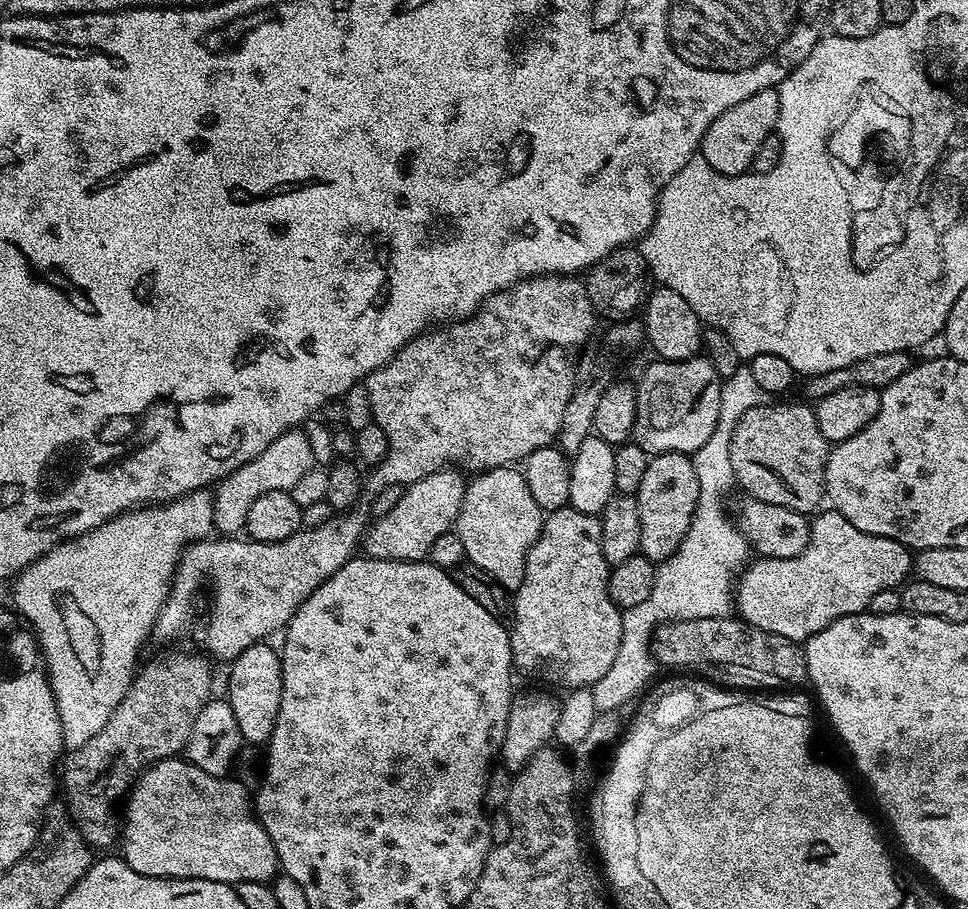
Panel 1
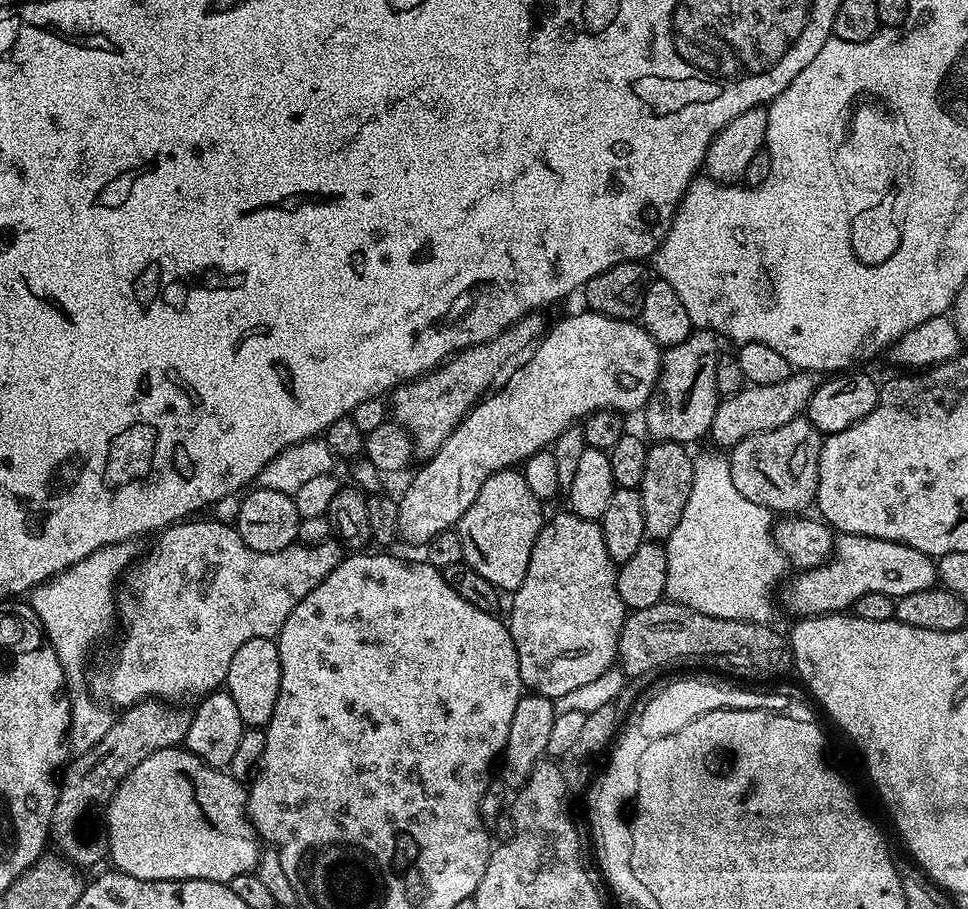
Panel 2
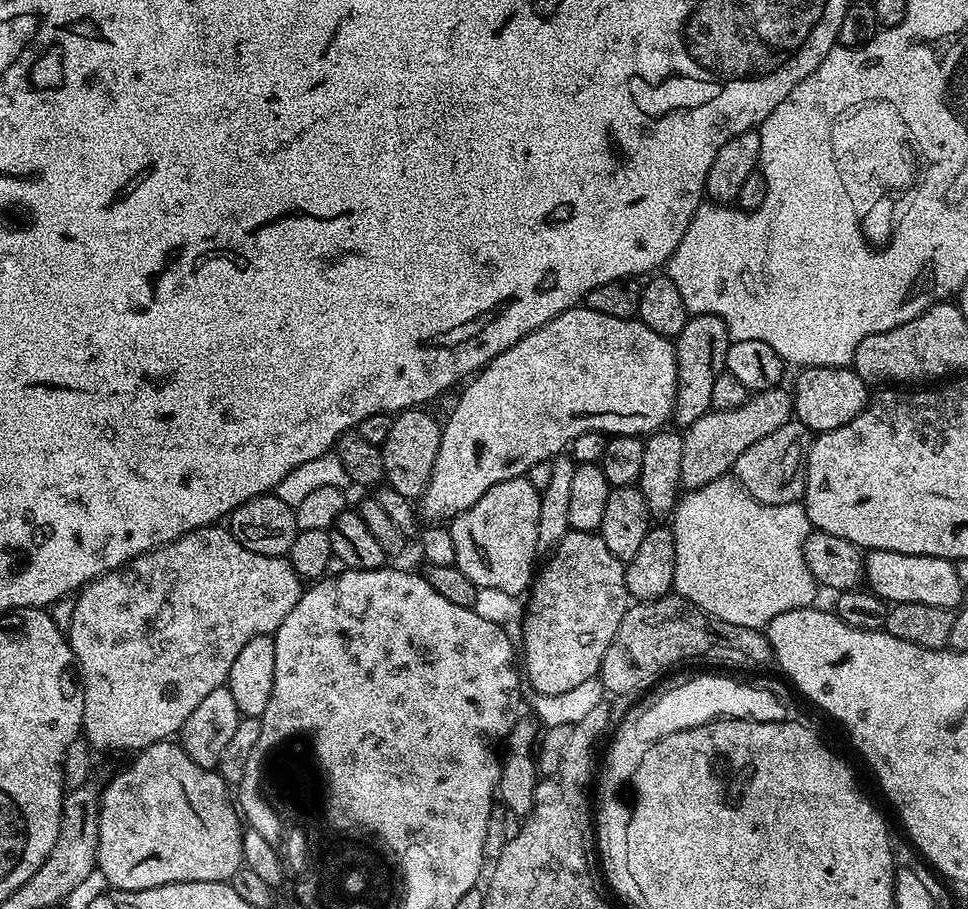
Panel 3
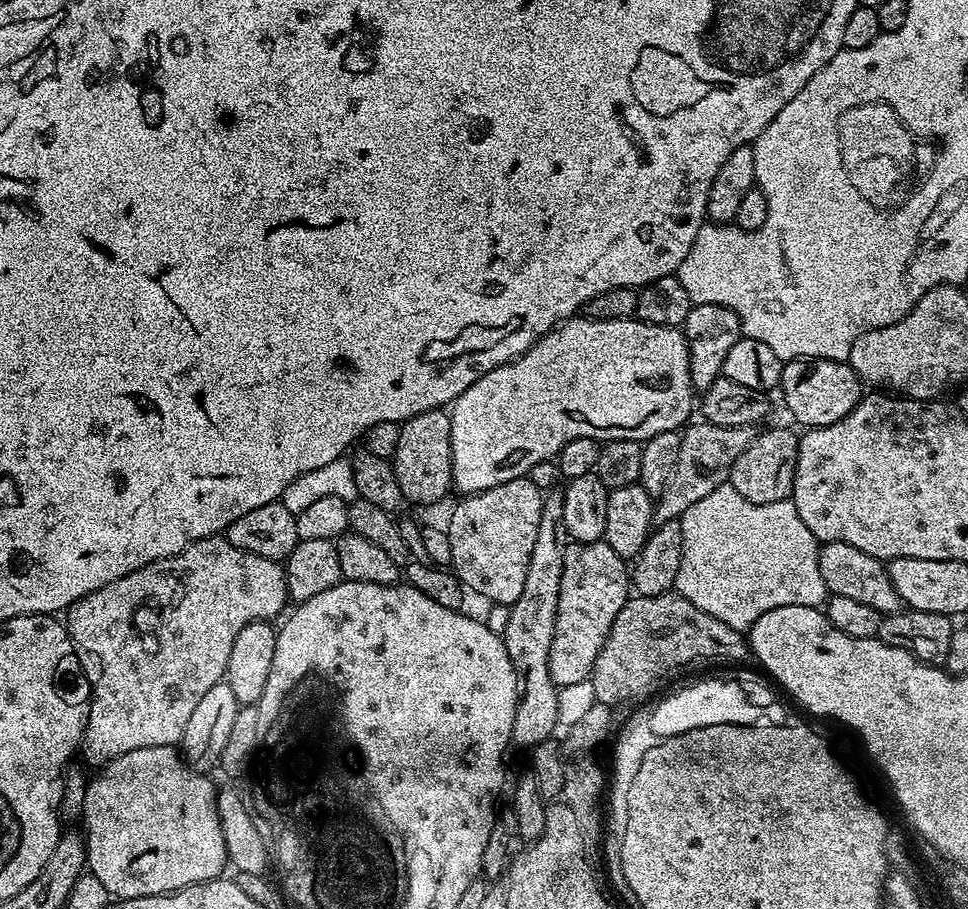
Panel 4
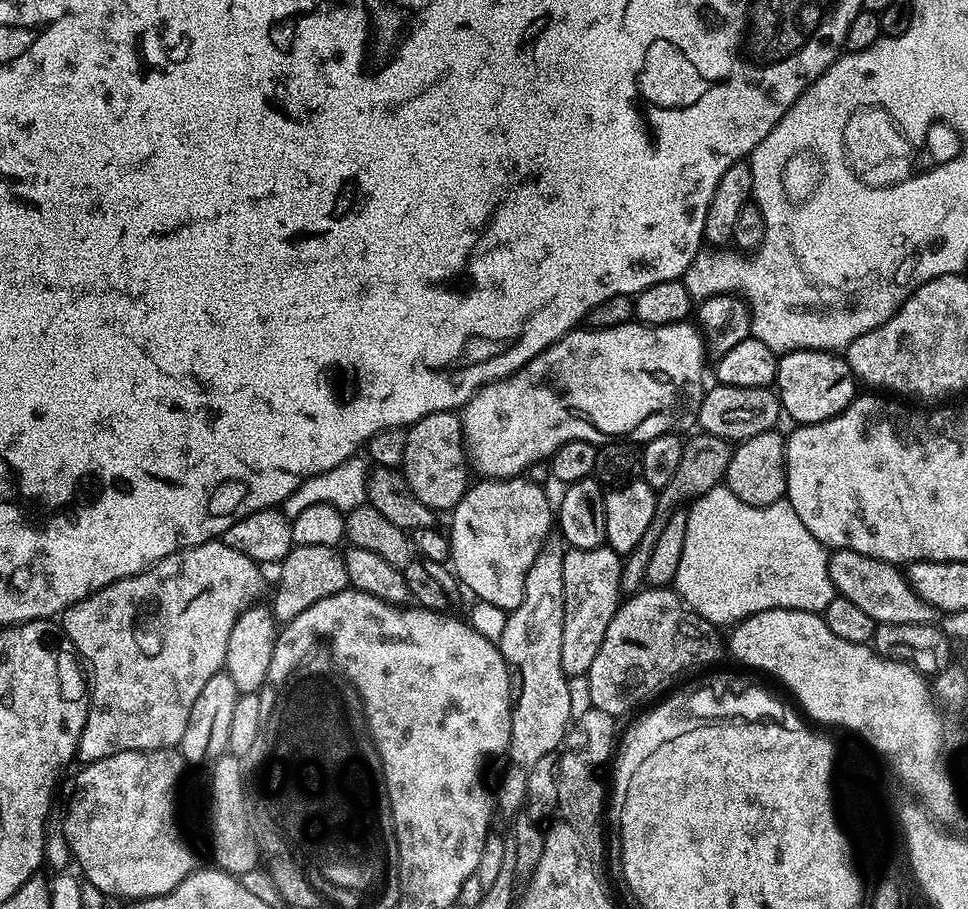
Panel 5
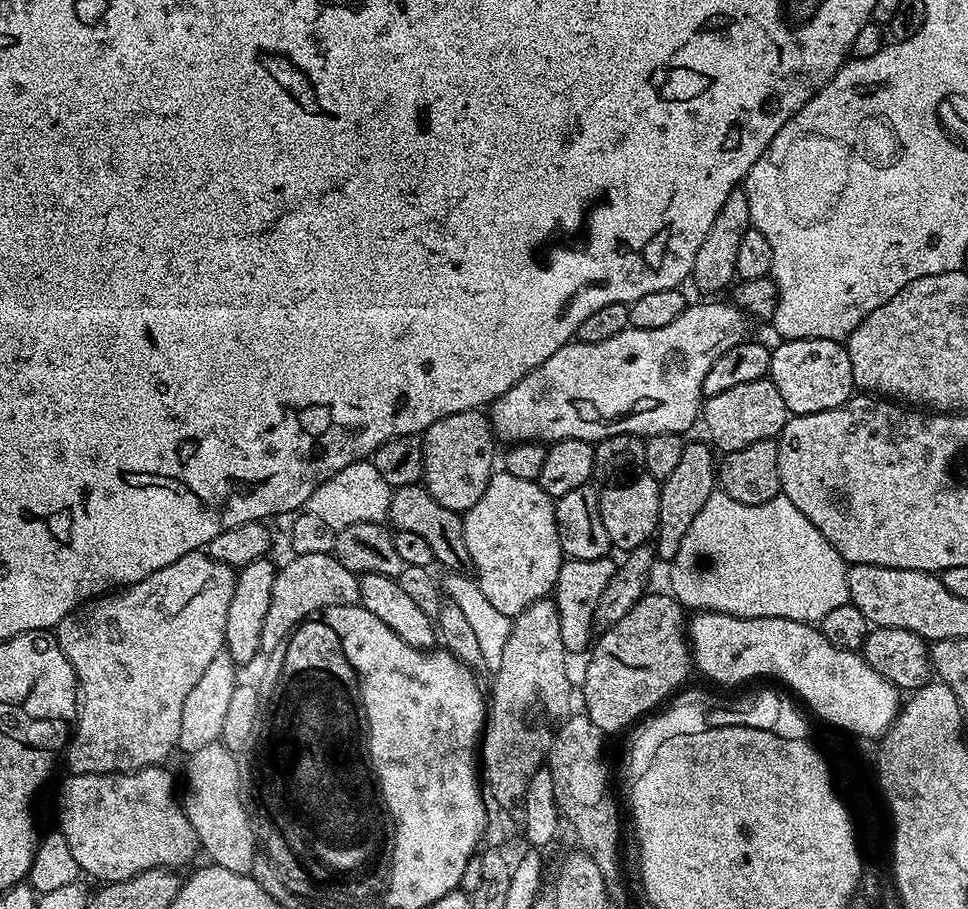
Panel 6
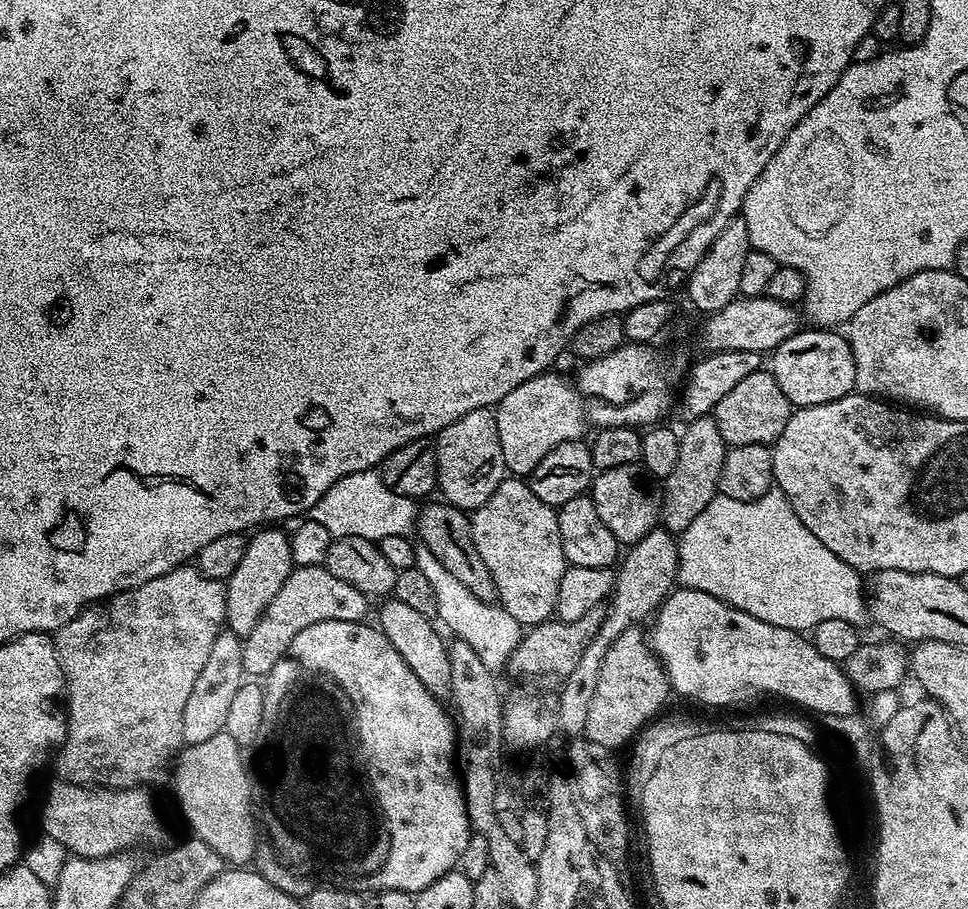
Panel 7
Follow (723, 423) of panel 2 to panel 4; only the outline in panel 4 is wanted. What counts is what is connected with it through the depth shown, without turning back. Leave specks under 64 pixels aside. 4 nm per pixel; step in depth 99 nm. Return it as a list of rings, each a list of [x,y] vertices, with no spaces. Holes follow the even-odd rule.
[[[698,420],[696,424],[689,423],[681,433],[682,447],[670,485],[666,486],[666,490],[657,497],[653,505],[653,525],[665,525],[668,521],[680,519],[695,502],[727,483],[734,462],[737,461],[738,455],[746,450],[753,435],[750,426],[724,427],[705,420]]]

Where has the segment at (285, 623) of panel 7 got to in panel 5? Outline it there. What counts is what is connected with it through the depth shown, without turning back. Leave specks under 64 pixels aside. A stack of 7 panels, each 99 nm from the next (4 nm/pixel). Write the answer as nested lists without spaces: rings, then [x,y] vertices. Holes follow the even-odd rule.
[[[295,545],[287,554],[286,558],[278,565],[280,577],[276,580],[276,593],[270,599],[270,607],[277,621],[287,622],[298,618],[302,610],[310,610],[314,602],[322,602],[322,598],[330,598],[330,594],[338,594],[344,588],[349,587],[348,575],[346,574],[346,562],[343,555],[336,548],[330,546],[302,546]]]

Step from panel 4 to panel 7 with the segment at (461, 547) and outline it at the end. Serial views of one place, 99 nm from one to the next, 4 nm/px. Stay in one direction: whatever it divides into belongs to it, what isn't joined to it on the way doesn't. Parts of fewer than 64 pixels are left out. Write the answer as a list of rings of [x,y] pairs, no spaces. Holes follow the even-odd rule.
[[[505,478],[470,516],[474,546],[494,578],[496,600],[522,626],[551,621],[556,610],[558,586],[562,586],[566,567],[556,513],[557,509],[537,498],[523,479]]]

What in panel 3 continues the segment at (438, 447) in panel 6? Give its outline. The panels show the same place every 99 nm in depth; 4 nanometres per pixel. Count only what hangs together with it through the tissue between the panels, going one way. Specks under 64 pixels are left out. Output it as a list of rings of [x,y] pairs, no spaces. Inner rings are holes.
[[[423,407],[406,408],[392,416],[390,434],[386,434],[386,442],[379,445],[384,467],[386,484],[406,499],[415,501],[424,495],[430,482],[430,474],[434,470],[434,462],[438,458],[440,445],[441,421],[435,420]]]

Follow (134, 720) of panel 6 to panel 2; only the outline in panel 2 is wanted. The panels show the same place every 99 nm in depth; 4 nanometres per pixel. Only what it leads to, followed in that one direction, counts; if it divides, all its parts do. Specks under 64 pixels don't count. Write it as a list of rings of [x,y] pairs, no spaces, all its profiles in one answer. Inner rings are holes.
[[[189,518],[181,523],[173,524],[171,528],[165,528],[163,532],[155,537],[156,545],[144,557],[141,555],[124,572],[122,583],[115,593],[118,624],[120,628],[121,626],[124,627],[124,637],[121,638],[120,645],[116,648],[116,660],[110,661],[105,668],[98,669],[96,673],[91,673],[90,693],[95,701],[103,702],[116,710],[123,710],[132,704],[139,704],[141,700],[155,698],[161,702],[184,702],[187,696],[203,698],[209,692],[217,691],[227,681],[228,671],[230,670],[230,658],[234,658],[234,654],[238,654],[238,649],[246,642],[250,642],[250,638],[266,638],[270,640],[279,637],[282,626],[286,622],[286,618],[290,618],[294,606],[298,606],[298,602],[302,602],[302,598],[306,598],[306,594],[310,594],[310,590],[314,590],[314,586],[318,586],[318,582],[325,580],[339,566],[340,561],[346,555],[345,549],[332,538],[311,546],[305,546],[297,542],[277,552],[250,550],[250,546],[246,546],[246,542],[242,542],[242,538],[236,533],[233,525],[224,524],[215,518],[209,518],[209,520],[200,519],[204,518]]]

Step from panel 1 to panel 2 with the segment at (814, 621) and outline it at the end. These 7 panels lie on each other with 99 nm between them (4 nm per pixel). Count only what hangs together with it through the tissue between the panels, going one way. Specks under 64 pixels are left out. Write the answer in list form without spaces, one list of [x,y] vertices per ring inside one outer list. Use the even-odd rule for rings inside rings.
[[[843,534],[835,537],[832,559],[817,568],[797,571],[795,575],[792,581],[789,579],[783,585],[778,600],[796,618],[843,613],[851,609],[855,600],[862,598],[862,594],[886,594],[895,598],[918,594],[918,590],[934,588],[938,584],[936,560],[922,550],[882,538]]]

